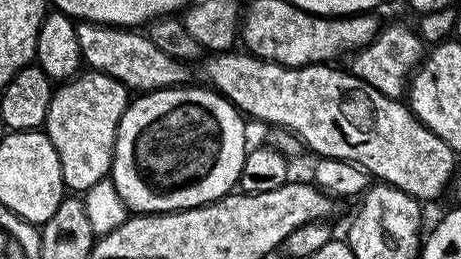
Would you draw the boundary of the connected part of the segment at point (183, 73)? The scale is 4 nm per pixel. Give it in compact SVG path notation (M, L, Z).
M91 20L76 23L76 39L80 41L82 63L87 69L116 78L134 94L155 92L161 88L177 88L185 85L190 72L185 63L157 48L141 31L132 28L116 28L113 24L94 24Z

